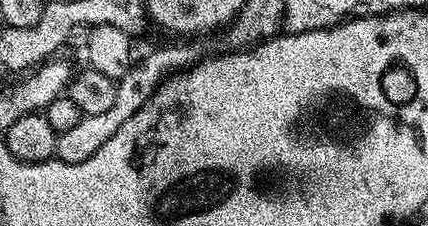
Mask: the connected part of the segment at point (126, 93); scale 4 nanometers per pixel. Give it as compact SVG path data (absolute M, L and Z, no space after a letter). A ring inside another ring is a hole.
M168 47L165 51L154 52L148 59L148 79L136 79L133 83L128 83L129 81L121 82L116 89L114 105L110 105L110 109L106 109L106 113L85 115L84 120L78 125L74 125L72 131L59 132L55 158L61 163L81 163L86 161L86 157L94 157L94 153L98 153L98 149L102 149L102 145L106 145L106 141L110 141L110 137L114 137L114 133L118 133L118 129L122 129L122 125L126 125L126 121L130 121L132 114L160 86L166 75L164 67L170 66L171 63L188 65L199 60L201 55L202 52L196 47Z

